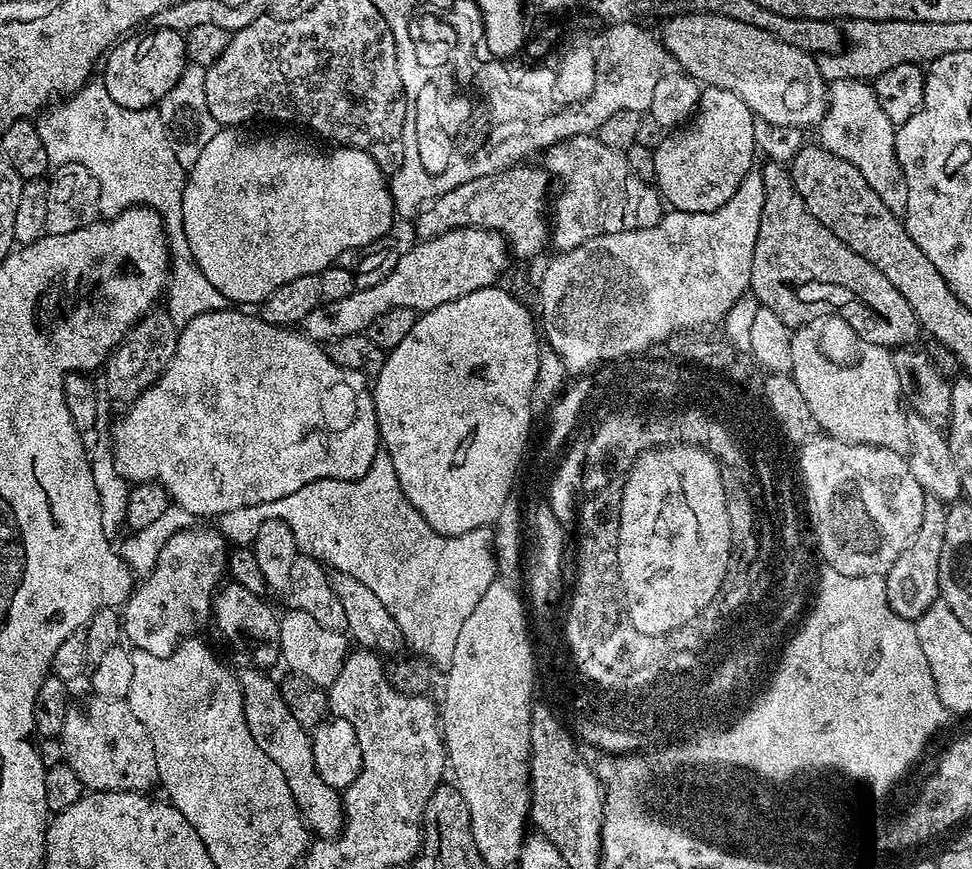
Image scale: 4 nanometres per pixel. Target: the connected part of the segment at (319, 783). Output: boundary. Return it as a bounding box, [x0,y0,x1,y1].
[238,666,344,838]

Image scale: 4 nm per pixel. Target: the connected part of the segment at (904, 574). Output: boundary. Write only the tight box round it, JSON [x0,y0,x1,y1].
[884,495,948,622]

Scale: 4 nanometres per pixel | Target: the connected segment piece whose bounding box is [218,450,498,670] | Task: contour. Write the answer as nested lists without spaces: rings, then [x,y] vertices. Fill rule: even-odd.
[[[387,450],[377,452],[370,470],[362,478],[310,482],[302,486],[302,490],[286,494],[286,498],[230,510],[219,517],[218,528],[223,532],[224,539],[233,545],[248,546],[254,538],[258,538],[258,526],[271,520],[281,520],[290,526],[297,549],[303,555],[314,557],[329,569],[350,574],[350,578],[358,578],[358,582],[374,590],[382,606],[390,610],[394,622],[398,622],[404,644],[421,652],[416,654],[440,670],[447,669],[454,658],[454,645],[458,643],[458,633],[466,618],[470,618],[482,594],[486,594],[486,590],[490,590],[490,586],[498,580],[493,529],[479,528],[457,536],[443,536],[435,532],[430,522],[426,522],[426,518],[422,518],[422,514],[418,514],[416,507],[406,498],[398,482],[398,474],[394,474],[392,455]]]

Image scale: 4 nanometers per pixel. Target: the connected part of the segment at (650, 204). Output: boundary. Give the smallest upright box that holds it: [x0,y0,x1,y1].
[547,135,666,252]

